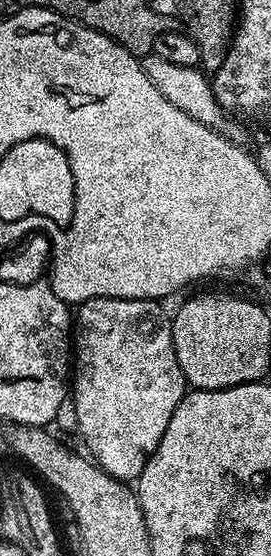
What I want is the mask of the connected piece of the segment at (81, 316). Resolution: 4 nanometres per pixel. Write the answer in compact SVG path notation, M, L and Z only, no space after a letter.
M98 297L79 304L74 315L74 323L79 334L74 339L74 398L76 412L78 413L78 435L84 438L84 443L89 447L91 458L100 466L106 474L114 476L121 481L135 481L139 479L142 469L148 463L148 458L158 449L162 441L162 433L166 433L166 425L170 425L170 417L174 417L174 409L184 399L186 384L184 374L178 365L178 357L174 353L174 341L172 340L172 321L159 302L155 299L115 299L114 297Z

